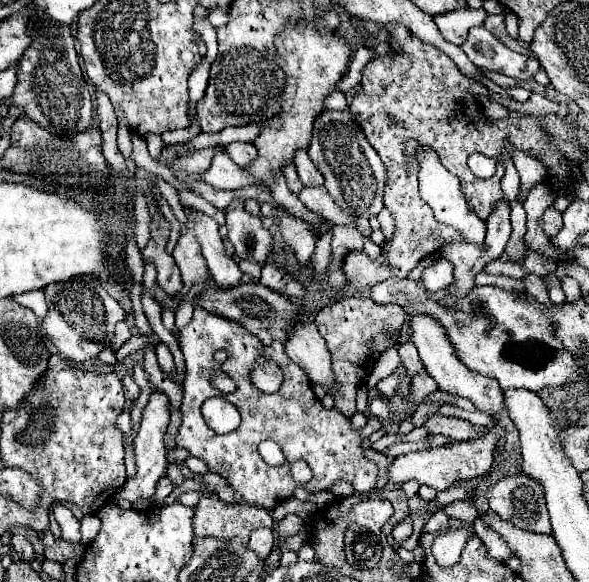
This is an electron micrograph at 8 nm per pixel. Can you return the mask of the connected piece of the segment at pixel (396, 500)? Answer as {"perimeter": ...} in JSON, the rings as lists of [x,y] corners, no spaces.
{"perimeter":[[[386,487],[386,489],[380,489],[380,491],[372,493],[372,495],[376,495],[376,497],[386,499],[386,501],[390,501],[390,503],[392,503],[392,507],[394,507],[394,515],[390,517],[391,531],[396,523],[400,523],[402,519],[408,516],[408,497],[401,489],[392,489],[392,487]]]}

